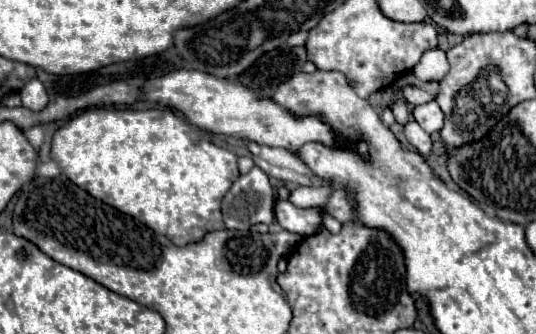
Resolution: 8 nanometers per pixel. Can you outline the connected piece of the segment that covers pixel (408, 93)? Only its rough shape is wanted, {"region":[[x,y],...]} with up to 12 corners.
{"region":[[412,85],[402,89],[410,105],[432,101],[432,95]]}

